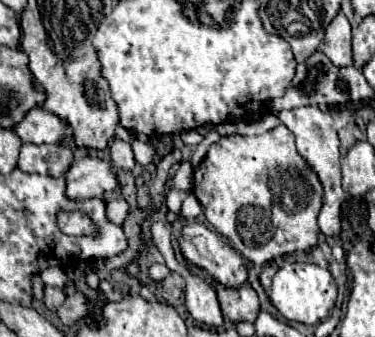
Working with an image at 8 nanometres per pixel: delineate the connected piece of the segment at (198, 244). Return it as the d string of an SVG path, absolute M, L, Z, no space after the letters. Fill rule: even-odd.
M195 221L187 223L179 245L189 263L203 267L221 285L239 287L247 281L245 259L209 227Z

